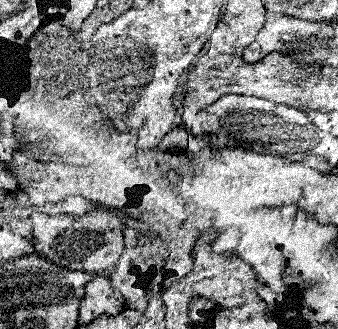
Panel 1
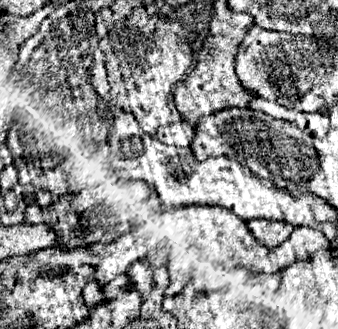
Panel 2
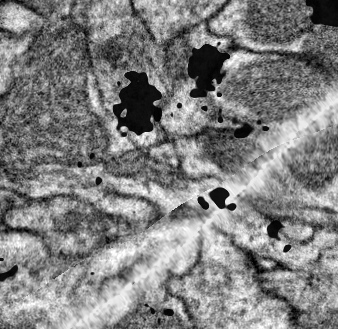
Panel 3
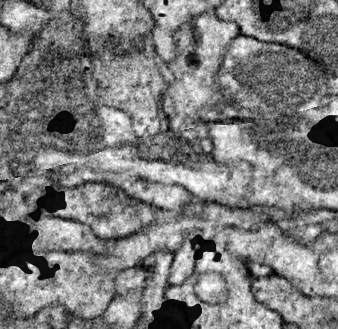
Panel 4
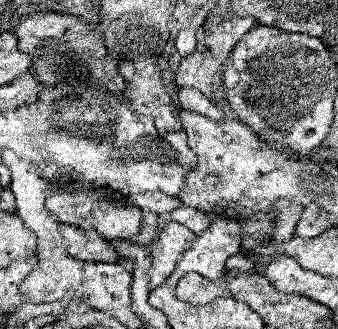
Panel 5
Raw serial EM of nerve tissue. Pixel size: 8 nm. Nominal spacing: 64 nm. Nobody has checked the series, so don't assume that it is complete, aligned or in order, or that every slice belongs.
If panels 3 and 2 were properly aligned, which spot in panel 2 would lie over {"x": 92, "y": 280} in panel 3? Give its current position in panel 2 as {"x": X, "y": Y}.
{"x": 100, "y": 281}

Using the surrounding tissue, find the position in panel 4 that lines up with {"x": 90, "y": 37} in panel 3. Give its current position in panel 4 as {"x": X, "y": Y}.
{"x": 90, "y": 27}

